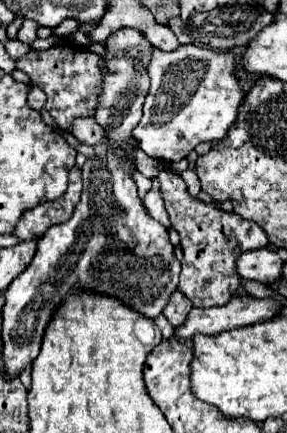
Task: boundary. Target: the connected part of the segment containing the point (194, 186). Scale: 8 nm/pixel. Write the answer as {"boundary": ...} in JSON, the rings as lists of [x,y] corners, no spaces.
{"boundary":[[[186,169],[186,171],[182,173],[182,177],[184,177],[184,181],[186,181],[188,193],[190,193],[192,197],[196,197],[196,195],[200,193],[200,181],[198,181],[198,175],[196,175],[196,171],[192,171],[192,169]]]}

